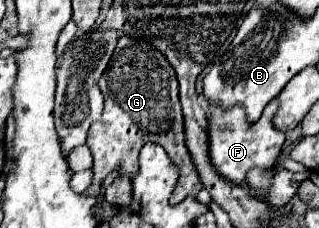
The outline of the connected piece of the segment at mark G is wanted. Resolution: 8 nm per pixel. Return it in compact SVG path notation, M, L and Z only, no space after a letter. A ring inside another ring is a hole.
M123 35L115 47L115 53L105 73L99 79L99 87L105 97L105 109L101 119L95 121L89 129L87 147L93 153L93 181L87 191L83 191L83 195L97 197L101 193L103 177L113 171L117 171L119 175L129 175L133 179L139 169L141 147L153 141L167 149L167 155L179 169L179 181L171 193L169 205L177 205L189 195L197 197L203 185L185 147L177 77L169 61L147 41Z

